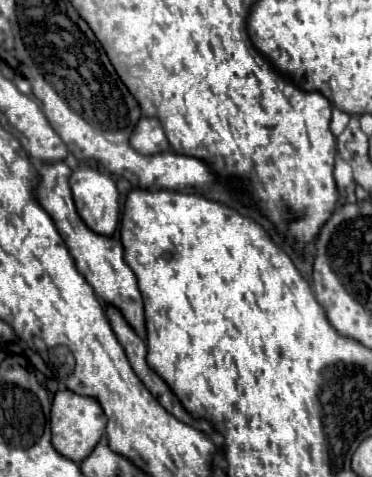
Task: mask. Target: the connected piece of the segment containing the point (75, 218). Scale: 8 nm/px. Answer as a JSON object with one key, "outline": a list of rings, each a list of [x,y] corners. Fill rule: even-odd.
{"outline":[[[56,162],[56,164],[40,164],[40,182],[36,186],[36,198],[42,204],[42,208],[52,216],[52,220],[56,222],[56,228],[60,230],[60,236],[64,238],[68,252],[74,258],[74,264],[78,268],[78,272],[86,278],[86,282],[94,288],[94,292],[102,298],[104,304],[110,304],[114,308],[120,310],[120,314],[124,316],[124,320],[130,324],[130,328],[142,338],[146,340],[146,328],[144,328],[144,308],[142,308],[142,296],[136,284],[136,276],[130,270],[130,266],[124,262],[124,250],[122,244],[114,238],[108,236],[100,236],[92,230],[88,230],[88,226],[82,222],[82,218],[78,216],[76,208],[74,208],[74,200],[72,200],[72,192],[68,186],[68,178],[70,178],[72,170],[64,164],[64,162]]]}

